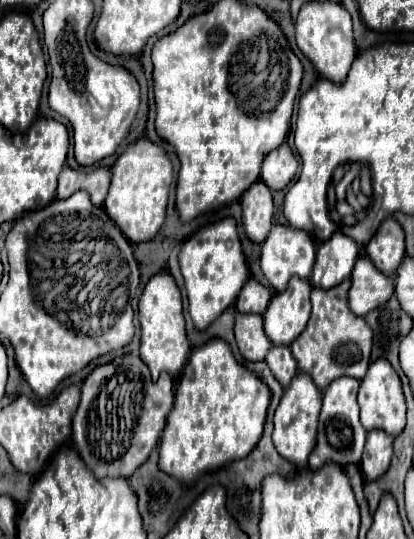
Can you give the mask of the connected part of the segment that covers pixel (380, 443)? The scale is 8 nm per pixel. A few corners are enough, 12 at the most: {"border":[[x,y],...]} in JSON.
{"border":[[368,432],[360,470],[366,482],[378,480],[392,460],[394,438]]}

